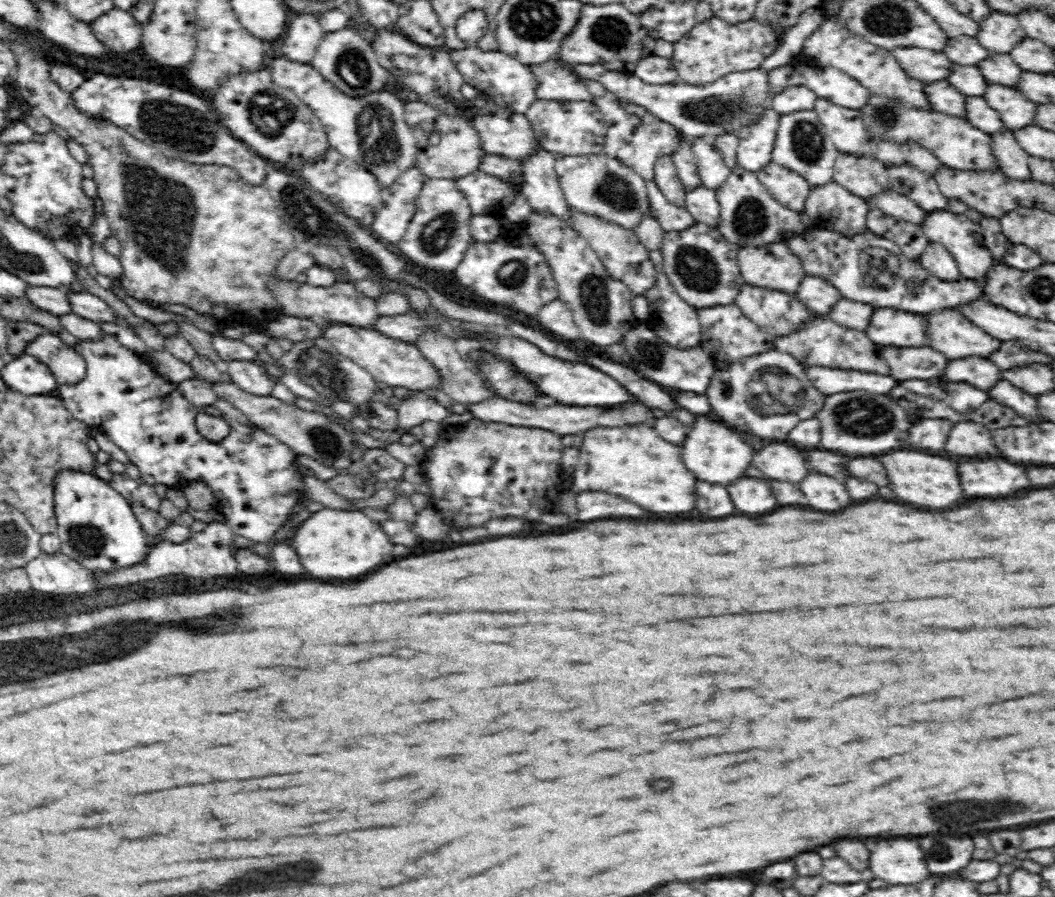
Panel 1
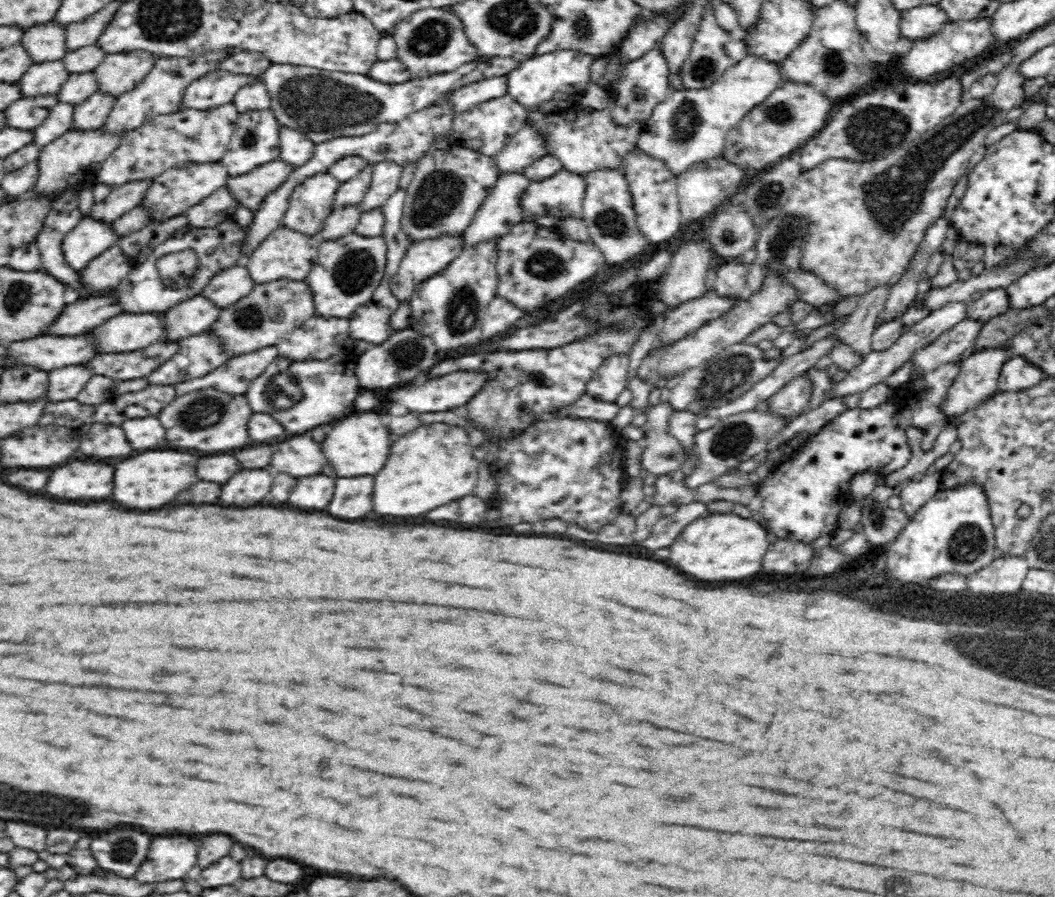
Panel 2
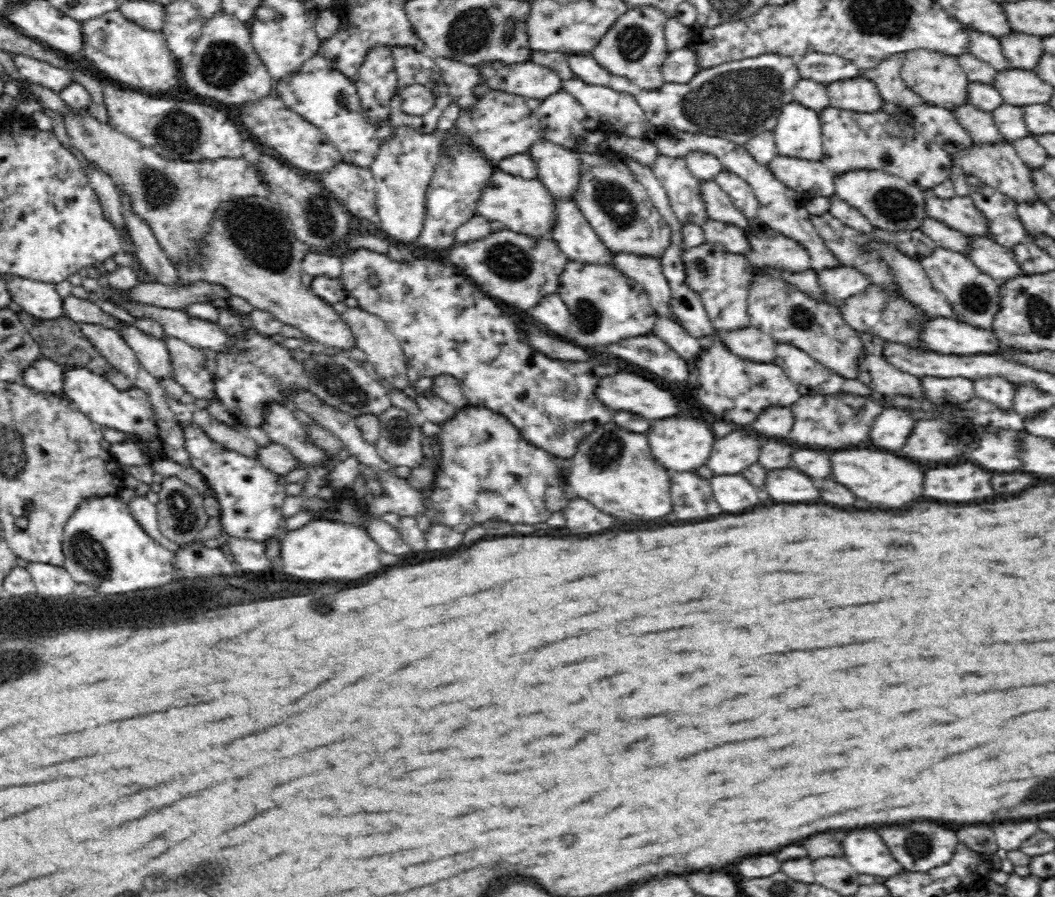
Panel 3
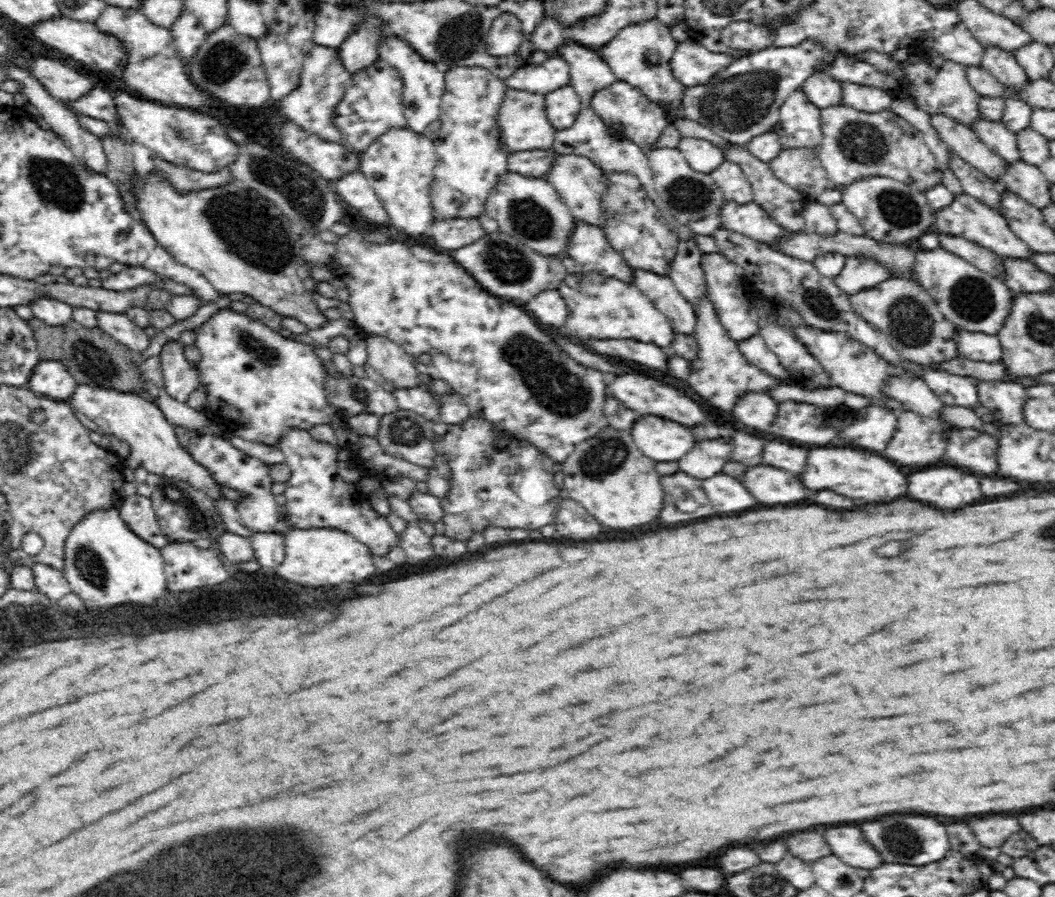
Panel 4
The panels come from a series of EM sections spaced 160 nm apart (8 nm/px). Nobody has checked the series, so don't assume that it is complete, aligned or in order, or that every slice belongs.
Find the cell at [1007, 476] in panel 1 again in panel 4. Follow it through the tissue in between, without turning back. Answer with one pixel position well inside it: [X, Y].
[950, 489]

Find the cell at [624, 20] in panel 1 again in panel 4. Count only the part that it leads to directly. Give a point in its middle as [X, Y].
[642, 55]

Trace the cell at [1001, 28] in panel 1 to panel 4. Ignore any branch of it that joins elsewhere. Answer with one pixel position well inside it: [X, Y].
[1038, 60]

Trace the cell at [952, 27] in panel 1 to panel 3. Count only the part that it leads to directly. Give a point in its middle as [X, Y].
[987, 49]

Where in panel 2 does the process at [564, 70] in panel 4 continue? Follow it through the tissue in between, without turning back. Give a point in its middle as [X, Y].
[550, 76]

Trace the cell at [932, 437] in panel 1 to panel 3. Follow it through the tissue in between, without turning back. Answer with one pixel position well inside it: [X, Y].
[890, 429]

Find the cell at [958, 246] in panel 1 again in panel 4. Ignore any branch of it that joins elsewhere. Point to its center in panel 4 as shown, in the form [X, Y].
[1023, 277]

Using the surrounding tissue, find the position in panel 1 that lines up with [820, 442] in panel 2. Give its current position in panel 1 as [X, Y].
[234, 442]

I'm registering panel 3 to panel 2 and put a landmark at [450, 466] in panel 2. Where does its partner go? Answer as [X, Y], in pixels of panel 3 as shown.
[604, 466]

